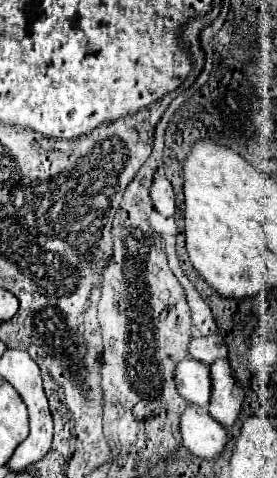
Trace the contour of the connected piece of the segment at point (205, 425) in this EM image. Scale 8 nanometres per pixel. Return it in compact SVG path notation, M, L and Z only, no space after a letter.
M190 405L180 421L182 445L200 459L218 459L224 453L228 435L224 427L210 415L200 415L196 405Z

